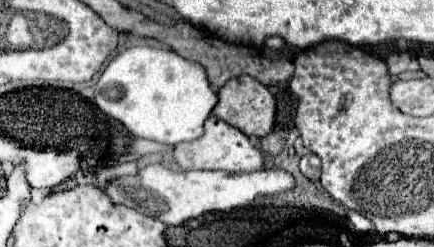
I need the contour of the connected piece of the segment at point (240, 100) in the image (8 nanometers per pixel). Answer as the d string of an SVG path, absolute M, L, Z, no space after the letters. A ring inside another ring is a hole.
M238 76L232 78L224 88L218 90L218 104L214 108L214 114L228 122L230 126L242 130L246 136L256 136L264 138L274 130L274 120L276 120L276 100L272 92L254 80L252 76Z

